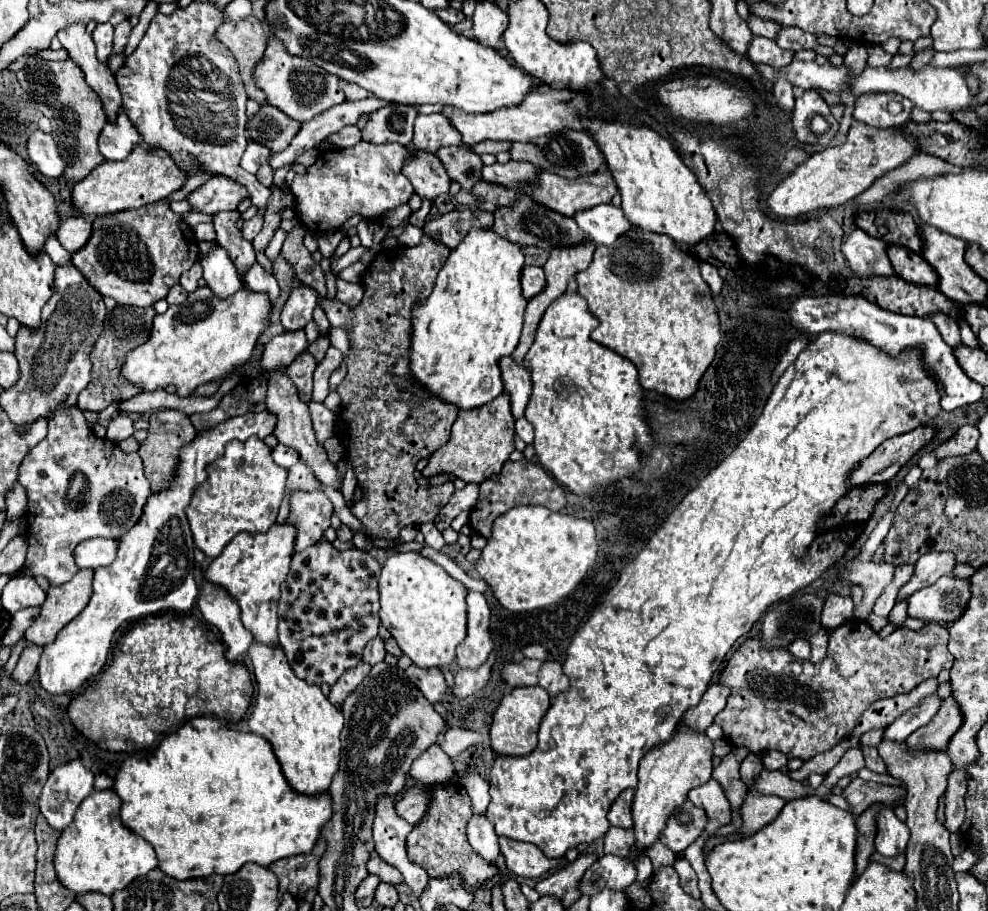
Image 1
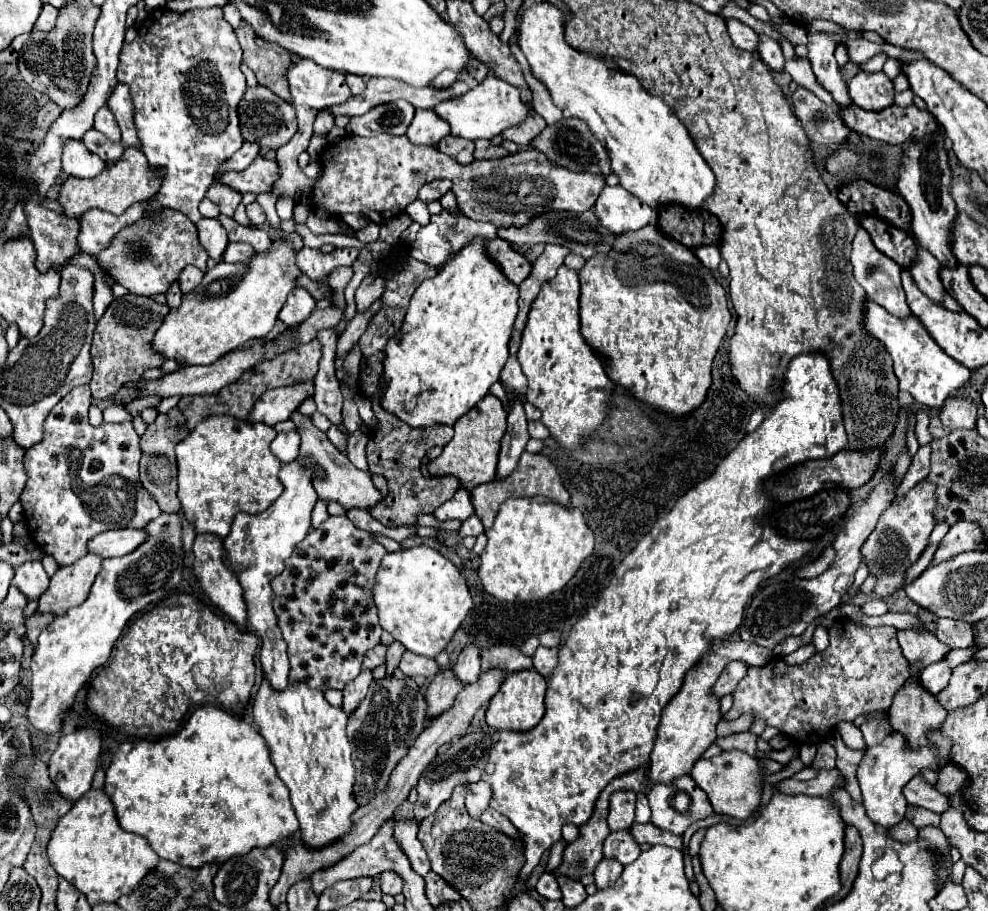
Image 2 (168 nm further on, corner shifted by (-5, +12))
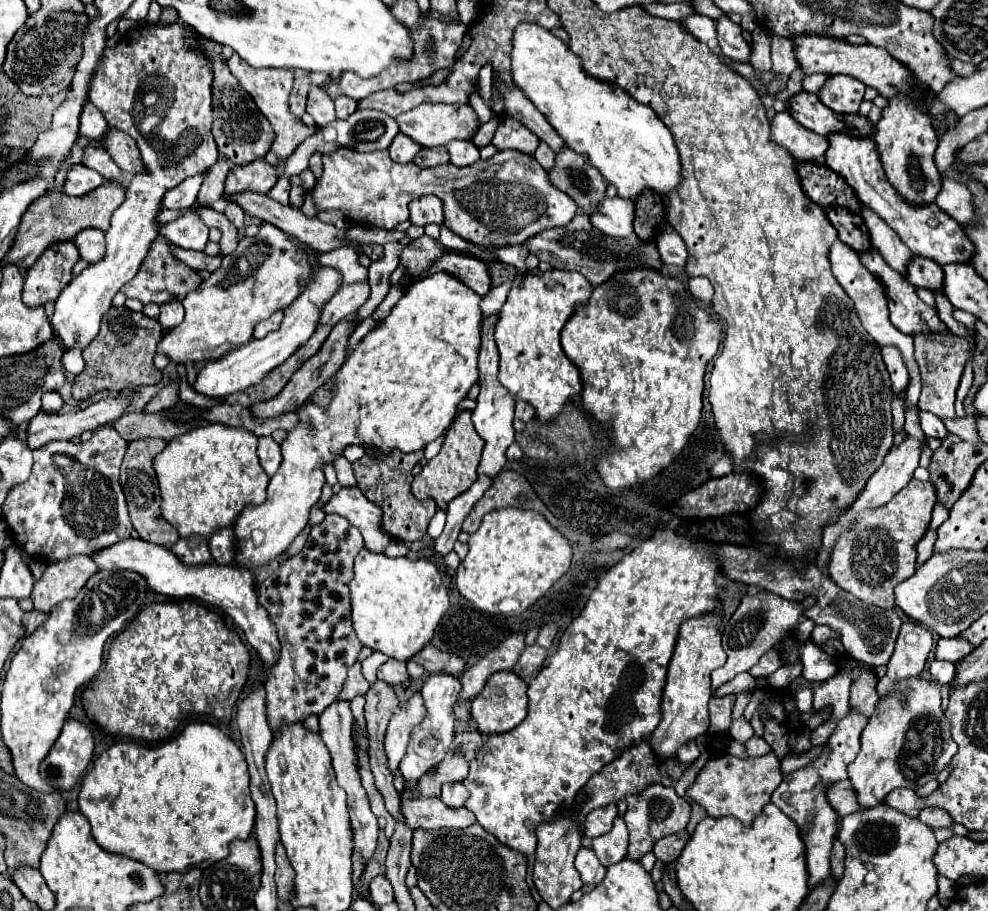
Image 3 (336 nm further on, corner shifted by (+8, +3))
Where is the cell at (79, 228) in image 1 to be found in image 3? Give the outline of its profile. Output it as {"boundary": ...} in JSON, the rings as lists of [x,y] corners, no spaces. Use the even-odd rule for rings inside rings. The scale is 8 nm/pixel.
{"boundary":[[[88,228],[88,230],[78,232],[78,236],[74,238],[74,244],[78,246],[80,256],[88,262],[98,262],[106,254],[104,232],[96,230],[96,228]]]}

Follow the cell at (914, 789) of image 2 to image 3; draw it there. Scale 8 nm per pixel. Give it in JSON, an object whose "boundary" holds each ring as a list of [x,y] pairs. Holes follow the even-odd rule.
{"boundary":[[[924,808],[918,818],[928,824],[930,828],[952,828],[954,826],[954,820],[952,816],[946,812],[946,810],[940,810],[940,808]]]}

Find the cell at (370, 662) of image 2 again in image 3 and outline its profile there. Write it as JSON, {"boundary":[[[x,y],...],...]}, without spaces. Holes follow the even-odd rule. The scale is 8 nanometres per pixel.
{"boundary":[[[356,662],[352,668],[350,668],[350,672],[348,672],[348,678],[346,678],[346,682],[344,682],[344,688],[342,688],[342,692],[338,694],[338,700],[346,700],[346,702],[350,702],[354,696],[364,696],[366,692],[368,692],[368,682],[364,680],[364,676],[362,676],[362,672],[360,672],[360,662]]]}

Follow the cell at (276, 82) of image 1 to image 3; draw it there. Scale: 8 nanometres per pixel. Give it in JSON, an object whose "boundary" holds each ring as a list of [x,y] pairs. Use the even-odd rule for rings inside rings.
{"boundary":[[[312,84],[310,88],[310,96],[308,96],[308,104],[306,104],[306,112],[314,118],[318,128],[324,128],[326,124],[336,120],[334,114],[334,102],[326,96],[326,92],[322,92],[320,86]]]}

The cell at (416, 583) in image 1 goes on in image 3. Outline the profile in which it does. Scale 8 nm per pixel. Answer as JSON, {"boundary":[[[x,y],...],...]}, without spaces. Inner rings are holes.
{"boundary":[[[362,548],[354,558],[352,586],[352,628],[362,642],[372,650],[406,662],[430,642],[440,618],[446,614],[450,602],[448,592],[436,566],[428,560],[388,558],[386,554]]]}

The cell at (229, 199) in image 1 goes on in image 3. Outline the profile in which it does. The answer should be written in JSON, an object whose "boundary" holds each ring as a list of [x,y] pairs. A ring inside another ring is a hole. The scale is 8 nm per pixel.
{"boundary":[[[256,158],[250,164],[230,168],[226,178],[226,192],[234,194],[234,192],[254,190],[266,194],[276,184],[276,180],[278,180],[276,168],[270,166],[264,158]]]}

